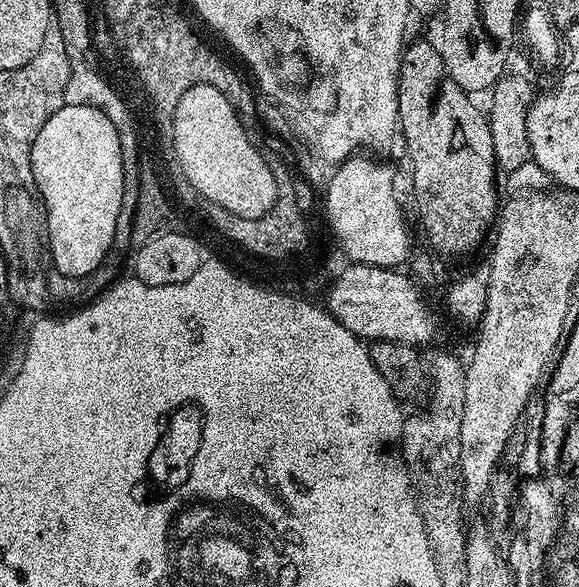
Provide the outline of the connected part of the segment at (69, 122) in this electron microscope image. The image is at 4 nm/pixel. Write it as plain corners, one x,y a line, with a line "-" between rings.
66,103
45,122
44,132
40,132
40,140
36,140
36,180
40,180
40,188
44,188
44,196
48,196
48,212
53,219
50,228
60,236
70,228
72,230
72,237
62,236
59,239
57,235
52,236
52,248
55,248
56,260
60,260
60,268
64,268
64,272
80,272
88,278
103,262
108,247
115,241
118,212
122,207
123,178
118,130
106,114
91,106

